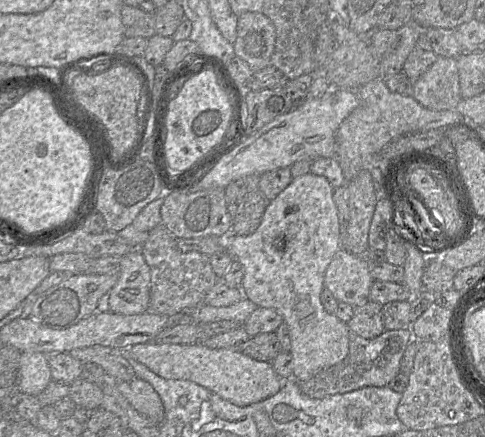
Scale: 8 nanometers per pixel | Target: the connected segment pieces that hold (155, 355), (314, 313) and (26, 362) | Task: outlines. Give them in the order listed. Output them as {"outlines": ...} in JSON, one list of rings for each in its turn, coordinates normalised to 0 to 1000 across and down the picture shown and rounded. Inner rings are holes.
{"outlines":[[[[305,783],[274,789],[264,796],[264,805],[268,817],[338,867],[396,872],[495,931],[557,911],[584,886],[586,870],[575,865],[559,831],[524,824],[505,812],[501,803],[435,799],[416,785],[324,787]]],[[[643,396],[604,407],[600,419],[557,458],[528,529],[509,540],[472,533],[452,545],[452,558],[480,593],[501,609],[497,664],[503,682],[530,703],[555,705],[575,716],[594,746],[604,819],[604,860],[612,874],[629,874],[699,828],[718,810],[720,751],[691,719],[676,716],[660,686],[668,661],[672,616],[701,565],[697,483],[687,458],[689,430],[674,407]]],[[[47,805],[41,815],[33,890],[76,908],[107,872],[99,815],[82,805]]]]}

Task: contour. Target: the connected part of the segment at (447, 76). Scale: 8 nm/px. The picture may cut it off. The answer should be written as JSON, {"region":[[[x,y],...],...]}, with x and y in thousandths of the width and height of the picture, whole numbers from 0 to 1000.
{"region":[[[903,130],[901,137],[852,188],[849,222],[889,252],[940,252],[955,227],[946,197],[942,135]]]}

